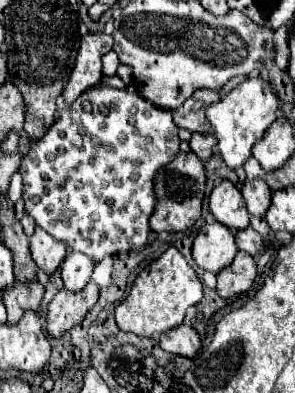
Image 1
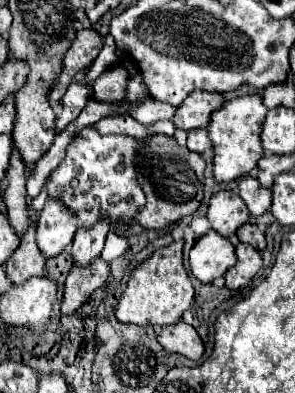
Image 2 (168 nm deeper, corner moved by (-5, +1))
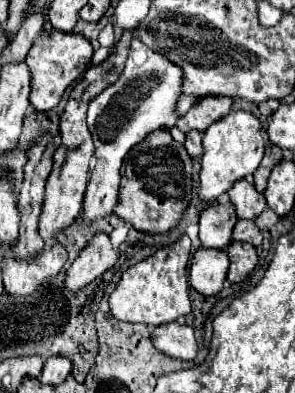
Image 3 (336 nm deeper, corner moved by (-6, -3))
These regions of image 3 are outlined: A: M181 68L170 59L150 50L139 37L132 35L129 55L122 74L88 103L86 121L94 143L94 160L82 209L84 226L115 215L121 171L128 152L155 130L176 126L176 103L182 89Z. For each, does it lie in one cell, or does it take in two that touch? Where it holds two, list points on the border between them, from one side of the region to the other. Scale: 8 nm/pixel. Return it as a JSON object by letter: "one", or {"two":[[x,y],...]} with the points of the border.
{"A":"one"}

